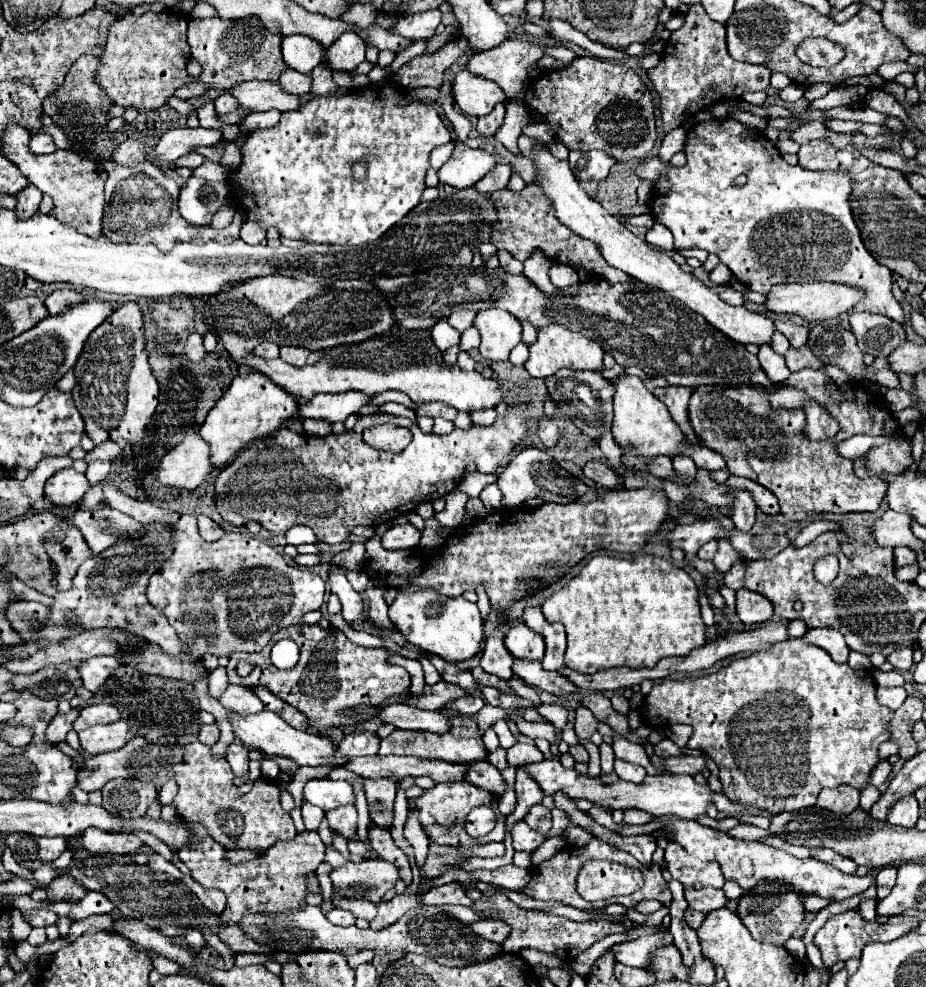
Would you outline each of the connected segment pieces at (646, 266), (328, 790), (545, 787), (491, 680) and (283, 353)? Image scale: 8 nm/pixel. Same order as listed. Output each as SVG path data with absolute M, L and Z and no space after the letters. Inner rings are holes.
M540 144L540 148L536 148L536 158L534 158L536 170L538 170L538 180L536 184L542 186L542 190L552 198L554 202L554 210L556 210L556 218L566 224L568 228L572 228L578 236L592 240L602 256L606 258L606 262L614 268L624 270L628 276L654 286L656 290L668 292L674 298L678 298L680 302L684 302L688 308L692 308L694 312L702 314L714 328L718 328L720 332L724 332L728 338L736 340L738 344L770 344L772 334L776 332L774 322L762 314L750 312L746 308L734 308L728 306L724 300L720 300L710 288L706 288L702 282L698 282L692 274L686 274L680 270L680 266L664 252L652 248L650 244L646 244L642 238L634 236L624 224L620 224L612 214L608 214L596 200L592 200L582 186L578 184L578 180L574 178L568 162L560 162L556 160L550 150Z
M320 778L320 780L306 782L304 800L328 812L346 804L354 804L356 794L350 782L334 782L330 778Z
M542 760L538 764L528 764L526 772L534 776L534 782L542 788L544 794L554 796L556 792L564 792L572 800L586 798L596 806L604 806L610 810L628 810L628 808L638 808L646 810L652 816L676 816L676 818L698 818L706 814L706 808L712 804L710 794L712 790L708 786L702 786L694 782L692 776L646 776L642 784L630 784L630 782L614 782L614 784L604 784L602 780L590 778L588 774L578 774L574 768L564 768L560 760Z
M476 666L476 668L472 670L472 676L474 676L474 680L476 680L476 682L479 682L484 686L494 686L494 688L498 688L498 686L500 686L500 680L496 680L492 674L484 672L480 666Z
M282 346L282 348L280 348L280 358L282 358L286 364L296 366L296 368L306 366L308 354L310 354L308 348L292 348L292 346Z

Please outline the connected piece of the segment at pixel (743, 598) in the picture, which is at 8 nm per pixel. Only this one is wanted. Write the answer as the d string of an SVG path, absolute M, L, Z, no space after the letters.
M738 590L736 592L736 614L742 620L742 624L762 624L772 616L774 608L768 598L758 596L750 590Z

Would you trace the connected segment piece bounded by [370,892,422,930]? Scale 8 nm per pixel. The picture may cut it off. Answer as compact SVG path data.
M398 894L394 896L390 902L380 902L378 904L378 916L370 922L372 930L382 930L390 924L394 924L406 910L410 908L418 908L420 904L420 894Z

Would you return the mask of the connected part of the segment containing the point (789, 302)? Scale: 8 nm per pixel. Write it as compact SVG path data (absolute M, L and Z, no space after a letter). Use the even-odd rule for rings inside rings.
M810 282L810 284L780 284L770 288L770 292L766 294L766 310L774 312L774 314L790 314L790 316L800 316L808 322L820 322L820 320L828 320L828 318L836 318L844 312L848 312L860 298L862 298L862 290L858 288L850 288L844 284L832 284L832 282Z

